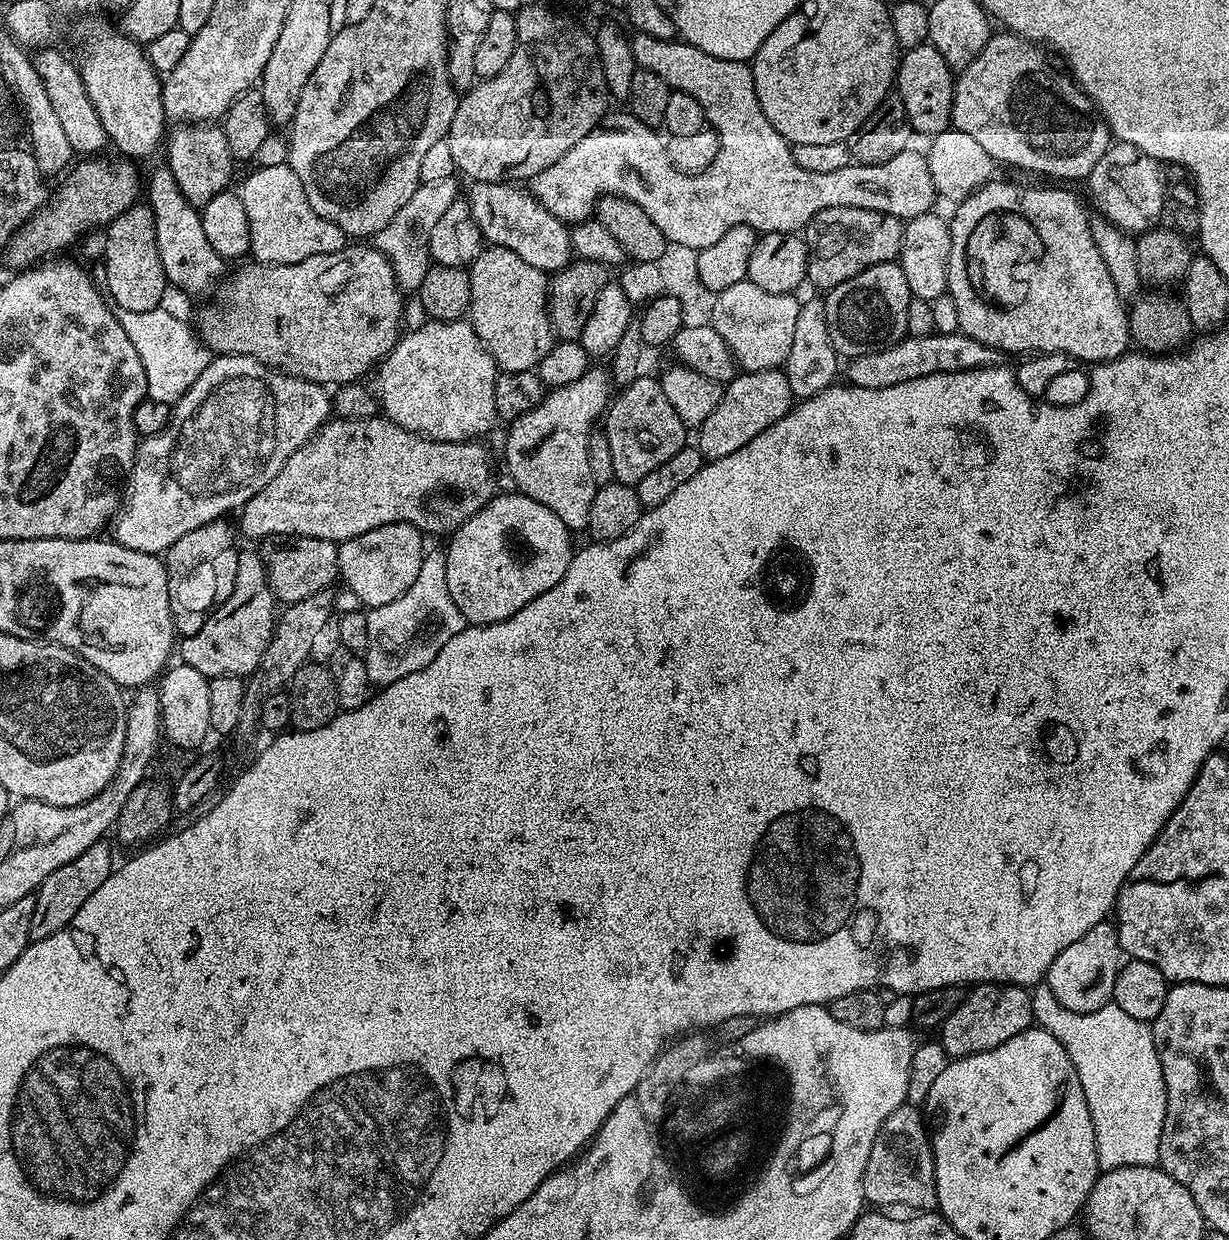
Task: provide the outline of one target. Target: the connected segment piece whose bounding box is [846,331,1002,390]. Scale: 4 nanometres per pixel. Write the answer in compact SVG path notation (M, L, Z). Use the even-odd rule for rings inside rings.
M963 332L931 336L905 336L894 346L886 350L874 350L874 354L862 354L847 361L847 383L854 388L878 390L886 386L898 386L898 382L910 382L910 378L926 378L928 374L939 372L961 372L975 368L991 368L999 365L1002 353L997 348L987 348L982 342L964 335Z

